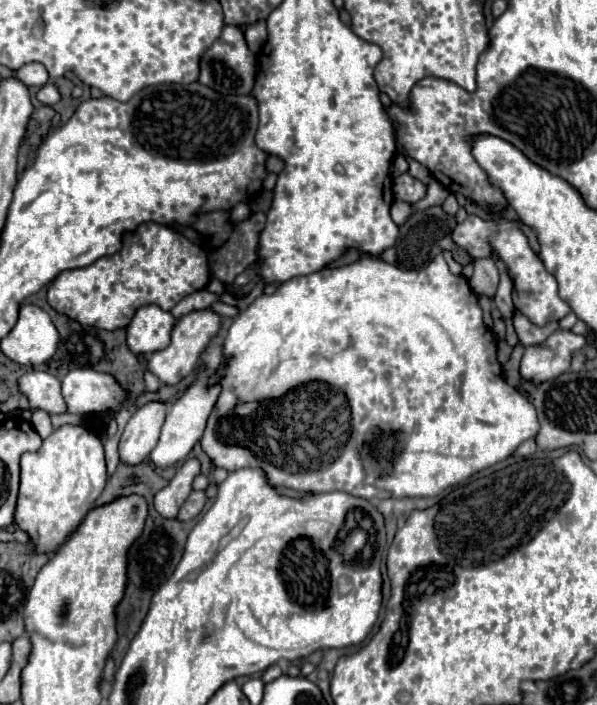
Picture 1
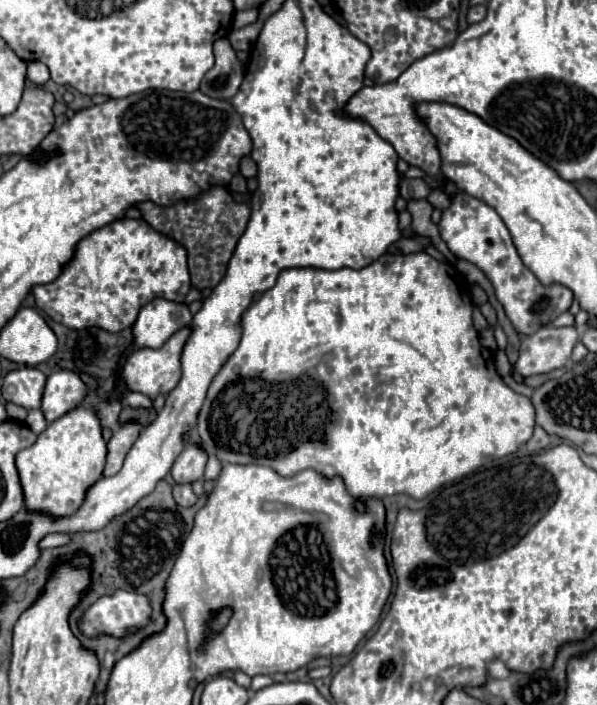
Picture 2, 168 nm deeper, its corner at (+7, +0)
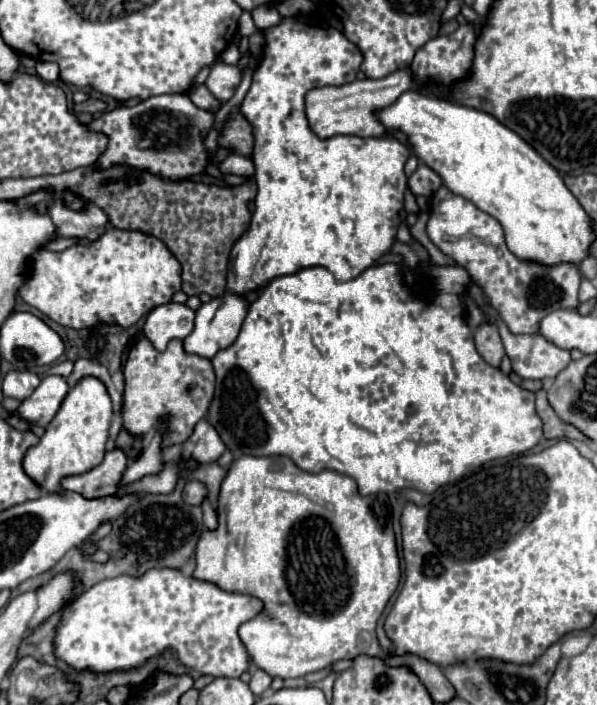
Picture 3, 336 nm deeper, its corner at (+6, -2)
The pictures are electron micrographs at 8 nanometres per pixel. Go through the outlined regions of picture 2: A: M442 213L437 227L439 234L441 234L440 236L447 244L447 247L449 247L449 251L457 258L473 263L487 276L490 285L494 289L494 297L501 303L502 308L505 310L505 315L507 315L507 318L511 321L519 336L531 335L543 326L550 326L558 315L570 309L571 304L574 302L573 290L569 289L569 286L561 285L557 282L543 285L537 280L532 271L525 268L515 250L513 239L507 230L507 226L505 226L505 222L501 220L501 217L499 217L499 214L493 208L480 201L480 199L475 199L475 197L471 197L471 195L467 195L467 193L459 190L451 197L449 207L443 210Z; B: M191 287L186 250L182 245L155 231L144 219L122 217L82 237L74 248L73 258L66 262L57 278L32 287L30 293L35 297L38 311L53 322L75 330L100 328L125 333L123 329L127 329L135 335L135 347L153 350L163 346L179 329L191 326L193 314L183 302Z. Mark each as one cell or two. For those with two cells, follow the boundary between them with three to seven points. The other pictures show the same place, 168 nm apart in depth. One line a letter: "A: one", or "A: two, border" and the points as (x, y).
A: one
B: two, border (182, 302), (168, 300), (160, 296), (152, 298), (137, 313), (130, 329)

